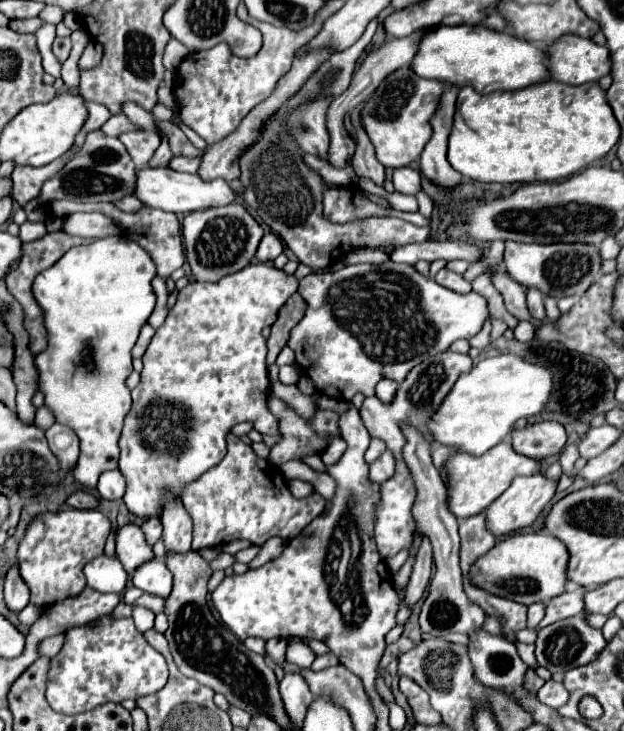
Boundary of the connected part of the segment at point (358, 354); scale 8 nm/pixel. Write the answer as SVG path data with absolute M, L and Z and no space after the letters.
M384 261L380 265L348 265L336 273L310 273L300 281L298 293L304 297L308 307L302 321L290 331L288 347L296 353L300 369L314 379L316 387L322 387L318 393L338 401L350 401L358 391L372 397L380 379L404 381L420 361L446 351L456 339L474 337L488 317L486 299L478 293L470 291L468 295L460 295L448 291L434 279L420 275L412 265L394 261Z

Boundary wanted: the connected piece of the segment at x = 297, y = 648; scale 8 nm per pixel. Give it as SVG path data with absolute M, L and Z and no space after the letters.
M300 641L288 643L288 649L286 649L286 659L288 659L288 663L294 663L294 665L306 669L306 667L312 665L314 657L316 657L316 655L312 653L312 649L310 649L308 645L304 645L304 643L300 643Z

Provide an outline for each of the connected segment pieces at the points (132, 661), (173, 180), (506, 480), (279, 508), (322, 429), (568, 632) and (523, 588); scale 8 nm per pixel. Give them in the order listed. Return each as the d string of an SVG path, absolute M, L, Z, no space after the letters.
M110 615L98 617L86 625L72 627L64 633L64 645L56 657L50 659L48 669L48 685L46 685L46 701L48 705L64 715L76 715L90 709L96 709L106 703L122 703L126 699L140 699L156 693L168 681L166 659L144 641L144 637L136 631L132 617L114 619Z
M140 169L138 173L138 183L136 183L136 197L148 205L156 207L162 211L172 211L172 213L192 213L208 207L224 207L230 205L236 199L236 193L230 189L226 181L204 181L198 177L198 173L180 173L172 169Z
M500 443L480 457L472 457L472 455L464 455L464 453L452 455L444 463L442 471L444 471L448 511L454 513L460 519L460 517L472 517L476 513L482 513L494 499L498 499L510 487L514 477L538 473L540 465L538 465L536 459L518 455L510 447L510 443Z
M228 435L228 453L226 457L208 469L204 475L200 475L196 481L192 481L184 491L182 491L182 505L192 517L194 523L194 539L192 539L192 549L200 551L206 547L222 547L234 539L248 539L252 545L262 545L270 537L282 537L282 539L292 539L296 537L316 515L322 511L322 495L312 493L308 497L296 499L290 491L288 485L284 485L284 477L276 465L270 465L268 461L262 463L262 459L252 451L250 445L242 443L236 435Z
M272 397L268 401L268 407L280 419L280 443L276 443L272 447L270 457L268 457L272 463L286 463L290 459L302 459L304 455L322 453L326 449L326 437L332 433L338 435L338 413L334 413L334 411L320 409L316 413L316 417L312 419L312 423L306 423L290 405L284 405L284 401L280 401L278 397Z
M576 615L576 617L568 617L564 621L556 621L556 623L538 631L536 659L538 659L538 665L546 667L548 671L552 671L552 673L562 671L564 673L568 669L582 667L582 665L596 661L596 657L600 655L600 651L604 647L606 647L606 639L602 637L602 631L590 627L582 615Z
M532 531L532 533L512 533L506 539L500 539L484 557L476 559L476 565L468 571L468 579L472 585L522 603L544 603L552 597L560 595L566 585L566 563L568 563L568 551L564 543L556 537L552 537L548 531Z

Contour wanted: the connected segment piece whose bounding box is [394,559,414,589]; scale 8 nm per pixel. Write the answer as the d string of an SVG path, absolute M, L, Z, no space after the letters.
M408 559L408 563L406 563L406 565L402 565L402 569L394 575L394 587L396 587L396 589L404 589L404 587L408 585L412 565L414 565L414 559Z

